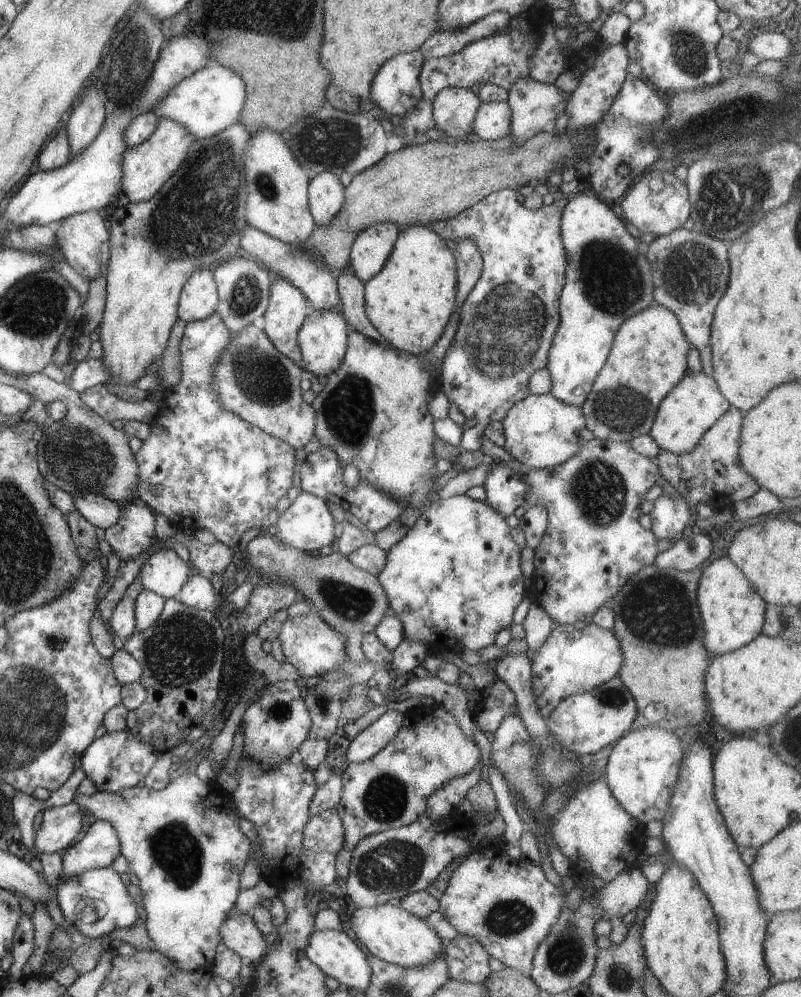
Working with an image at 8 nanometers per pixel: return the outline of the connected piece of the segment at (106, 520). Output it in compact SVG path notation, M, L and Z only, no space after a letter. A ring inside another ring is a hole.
M86 492L72 496L76 510L94 527L110 528L122 516L123 504L110 500L102 494Z

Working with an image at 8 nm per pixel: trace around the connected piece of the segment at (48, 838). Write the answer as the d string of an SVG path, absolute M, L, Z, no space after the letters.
M71 801L62 806L51 807L44 811L41 828L34 840L34 855L65 852L82 830L86 810L78 802Z

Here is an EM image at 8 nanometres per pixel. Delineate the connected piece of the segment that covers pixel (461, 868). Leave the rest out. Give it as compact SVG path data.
M495 841L488 847L471 851L452 873L446 890L440 896L437 916L448 919L459 934L472 936L486 948L490 956L497 958L508 968L520 970L522 974L529 976L536 948L545 936L548 936L552 924L558 920L562 908L566 905L566 893L548 880L538 863L524 857L510 857L507 846L507 843Z

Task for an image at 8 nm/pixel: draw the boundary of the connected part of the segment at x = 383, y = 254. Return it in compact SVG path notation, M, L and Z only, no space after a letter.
M376 223L363 229L351 248L350 270L362 282L376 276L388 260L401 233L394 223Z

